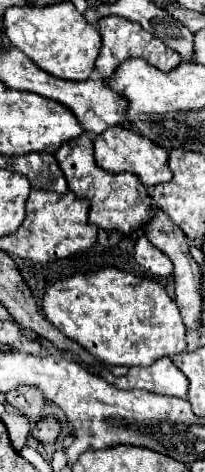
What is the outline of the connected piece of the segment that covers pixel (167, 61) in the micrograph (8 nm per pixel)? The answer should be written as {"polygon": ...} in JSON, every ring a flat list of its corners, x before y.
{"polygon":[[106,16,98,22,98,26,100,26,100,34,102,34,102,50,100,50,100,56,96,58,96,70,102,78,110,78,114,74,114,70,130,58,144,58,146,62,160,68,162,72,170,72,182,62,174,50,166,48,166,44,162,44,162,40,154,38,138,22,130,22,122,16]]}

